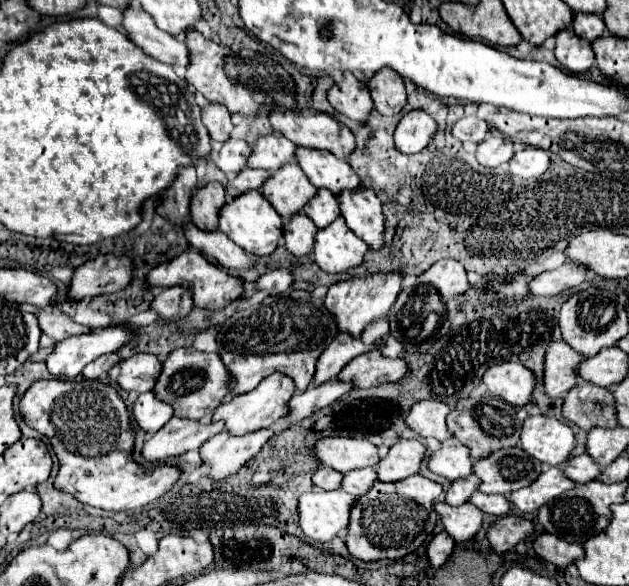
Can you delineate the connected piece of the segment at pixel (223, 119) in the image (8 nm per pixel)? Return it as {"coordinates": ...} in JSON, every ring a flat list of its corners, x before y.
{"coordinates":[[208,102,206,106,202,106,202,120,212,140,226,142,230,138,230,130,232,130,230,112,222,104]]}

